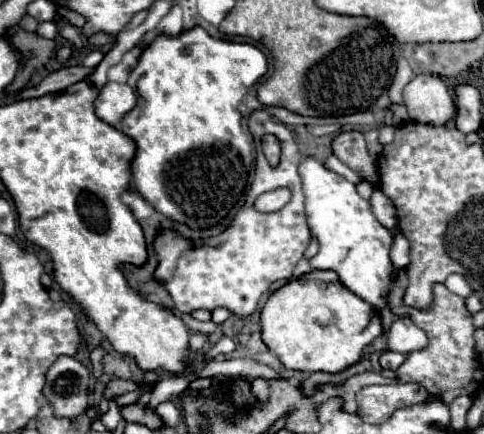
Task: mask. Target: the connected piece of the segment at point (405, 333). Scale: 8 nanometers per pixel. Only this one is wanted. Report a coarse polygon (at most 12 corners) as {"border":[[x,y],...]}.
{"border":[[398,317],[388,331],[388,349],[420,351],[426,333],[410,317]]}

